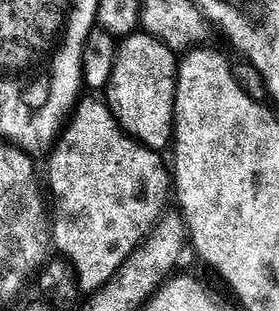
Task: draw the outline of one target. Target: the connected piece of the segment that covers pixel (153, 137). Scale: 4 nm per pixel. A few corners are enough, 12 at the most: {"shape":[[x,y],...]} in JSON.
{"shape":[[140,30],[118,45],[105,100],[128,136],[175,138],[180,61]]}

